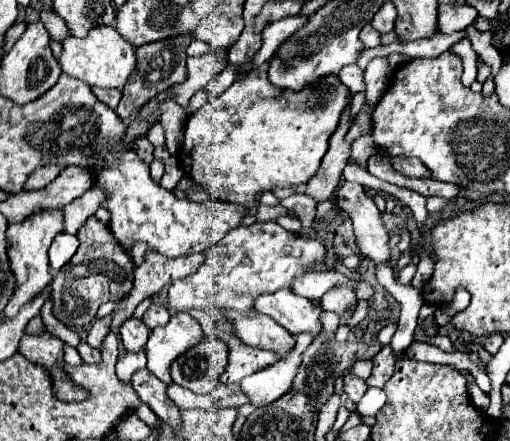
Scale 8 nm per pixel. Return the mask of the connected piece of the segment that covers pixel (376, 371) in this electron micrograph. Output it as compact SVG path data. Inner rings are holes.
M384 346L374 358L372 358L372 362L374 362L374 368L372 368L372 376L366 380L366 384L368 386L378 386L378 388L382 388L386 382L388 382L388 378L392 376L392 372L394 372L394 352L392 352L392 364L390 364L390 346Z

